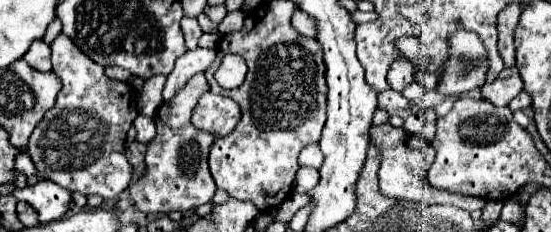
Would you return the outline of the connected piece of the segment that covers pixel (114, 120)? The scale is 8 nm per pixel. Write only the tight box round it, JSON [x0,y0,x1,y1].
[26,33,138,199]

